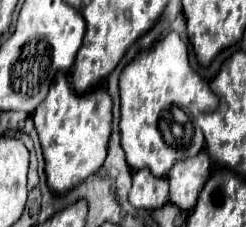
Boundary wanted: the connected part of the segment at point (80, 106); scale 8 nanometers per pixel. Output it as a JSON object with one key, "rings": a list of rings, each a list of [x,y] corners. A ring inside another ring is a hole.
{"rings":[[[63,72],[55,76],[47,98],[33,112],[33,122],[45,156],[47,186],[51,192],[65,194],[101,168],[111,134],[111,106],[113,102],[105,88],[75,94]]]}

